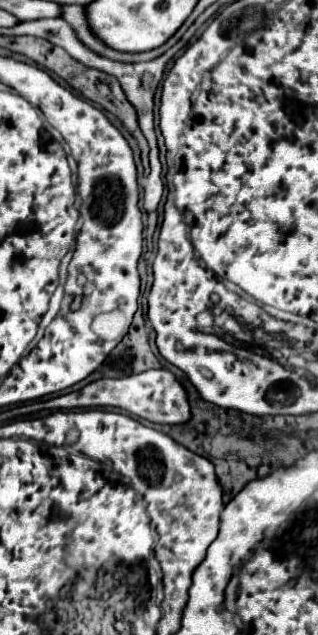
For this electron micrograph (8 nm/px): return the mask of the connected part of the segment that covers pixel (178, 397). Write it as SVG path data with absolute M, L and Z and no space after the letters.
M147 370L143 374L133 374L125 378L101 378L97 382L87 384L81 390L55 396L43 402L43 408L49 410L71 410L71 408L95 408L95 406L113 406L123 408L133 416L145 418L149 422L159 424L185 424L191 418L191 408L187 400L185 388L177 382L177 378L169 370Z

